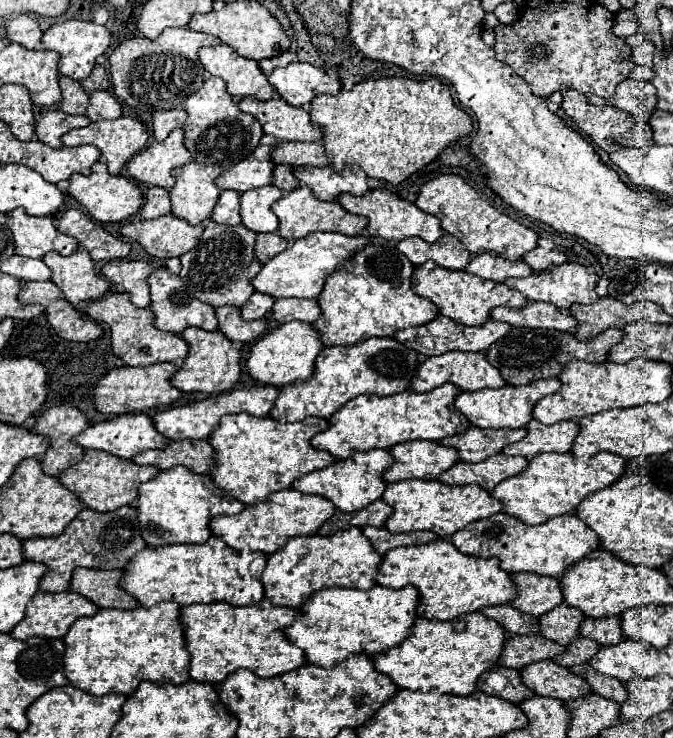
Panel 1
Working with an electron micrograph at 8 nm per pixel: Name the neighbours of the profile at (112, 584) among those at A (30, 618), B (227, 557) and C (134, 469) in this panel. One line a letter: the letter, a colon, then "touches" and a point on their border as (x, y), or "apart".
A: touches (84, 597)
B: touches (126, 591)
C: apart

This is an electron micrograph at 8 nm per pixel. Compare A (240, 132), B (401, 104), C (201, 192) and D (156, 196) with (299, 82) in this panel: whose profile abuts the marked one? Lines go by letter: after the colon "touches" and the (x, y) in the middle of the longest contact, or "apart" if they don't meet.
A: apart
B: touches (325, 94)
C: apart
D: apart

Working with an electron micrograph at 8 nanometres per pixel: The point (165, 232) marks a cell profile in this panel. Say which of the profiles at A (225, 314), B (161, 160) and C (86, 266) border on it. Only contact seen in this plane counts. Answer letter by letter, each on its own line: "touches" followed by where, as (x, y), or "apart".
A: apart
B: apart
C: apart

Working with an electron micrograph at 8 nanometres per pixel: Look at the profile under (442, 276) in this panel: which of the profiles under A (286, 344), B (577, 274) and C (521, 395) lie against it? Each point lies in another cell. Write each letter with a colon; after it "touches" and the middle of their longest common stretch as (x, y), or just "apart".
A: apart
B: touches (517, 290)
C: apart

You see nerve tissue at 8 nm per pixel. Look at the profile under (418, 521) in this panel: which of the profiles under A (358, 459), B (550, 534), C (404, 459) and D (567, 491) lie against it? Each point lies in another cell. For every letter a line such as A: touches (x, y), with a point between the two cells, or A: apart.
A: touches (383, 491)
B: touches (475, 521)
C: touches (410, 478)
D: touches (496, 499)

